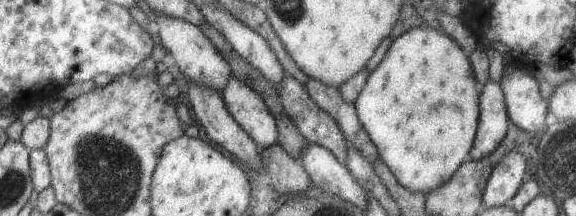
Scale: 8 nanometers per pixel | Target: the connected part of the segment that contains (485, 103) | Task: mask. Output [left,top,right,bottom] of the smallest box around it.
[469,80,509,161]

